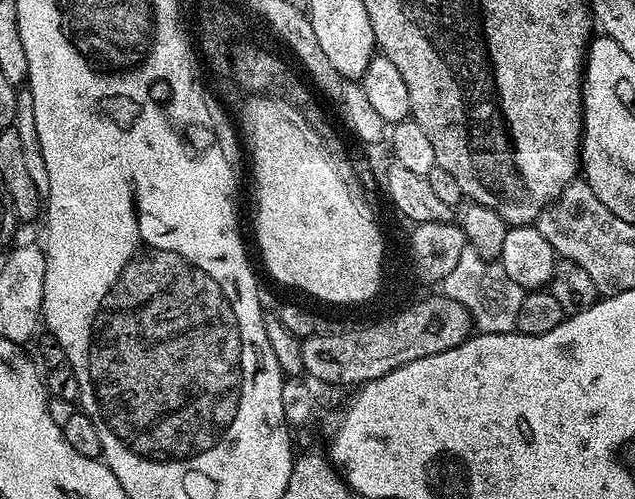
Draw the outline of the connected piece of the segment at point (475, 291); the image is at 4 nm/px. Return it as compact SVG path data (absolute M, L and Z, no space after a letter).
M466 245L460 252L460 260L452 267L452 272L440 283L441 293L456 300L470 314L473 329L480 334L513 334L517 331L517 317L523 288L504 272L501 261L490 261L480 256L476 248Z

